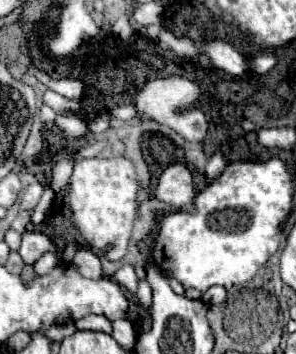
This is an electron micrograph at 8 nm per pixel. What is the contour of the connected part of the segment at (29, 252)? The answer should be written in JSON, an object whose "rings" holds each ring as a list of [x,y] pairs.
{"rings":[[[25,232],[23,234],[19,254],[25,264],[33,264],[45,252],[53,252],[57,258],[61,258],[61,254],[63,254],[63,250],[59,250],[45,234],[41,234],[41,232]]]}

